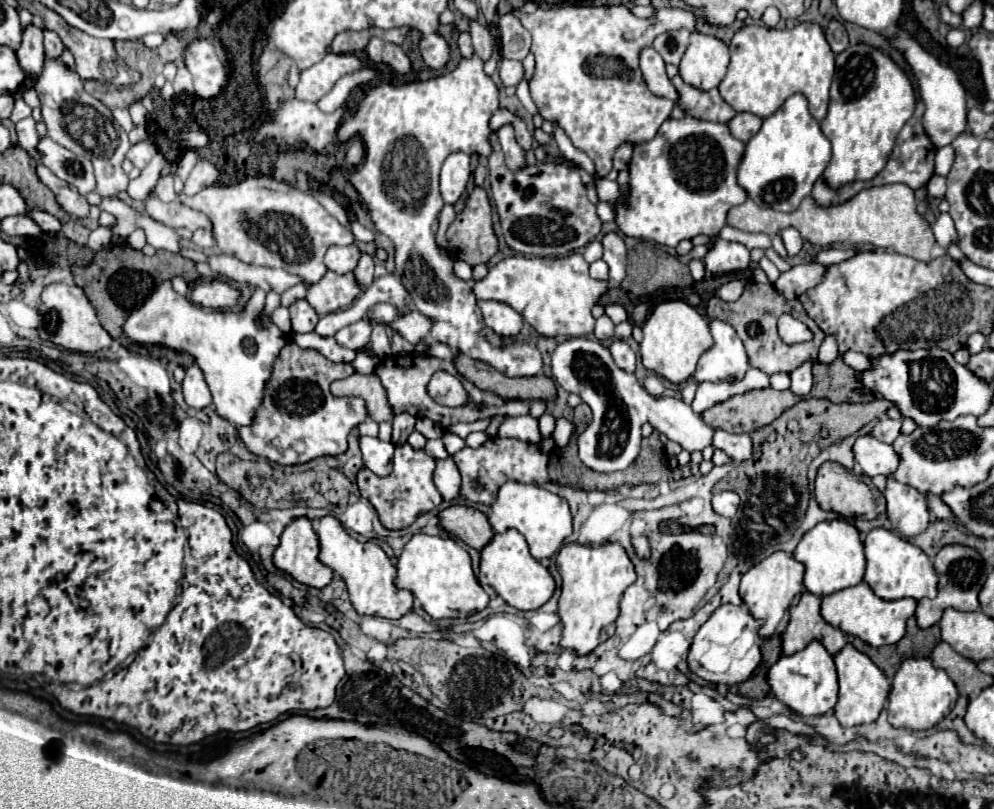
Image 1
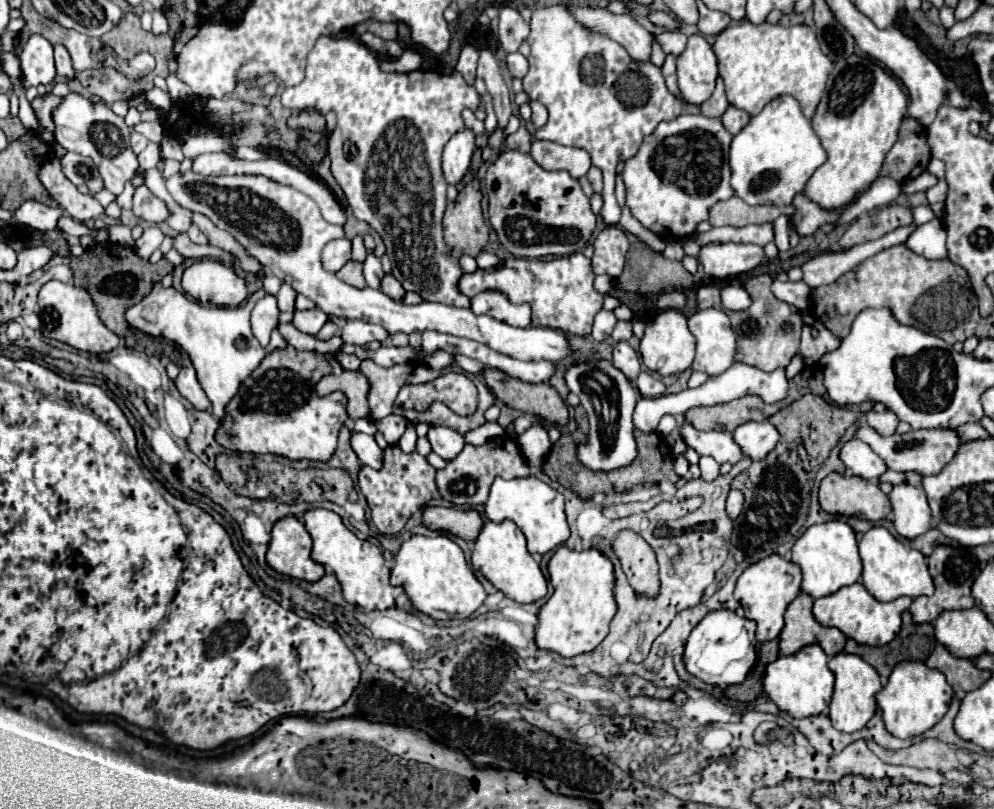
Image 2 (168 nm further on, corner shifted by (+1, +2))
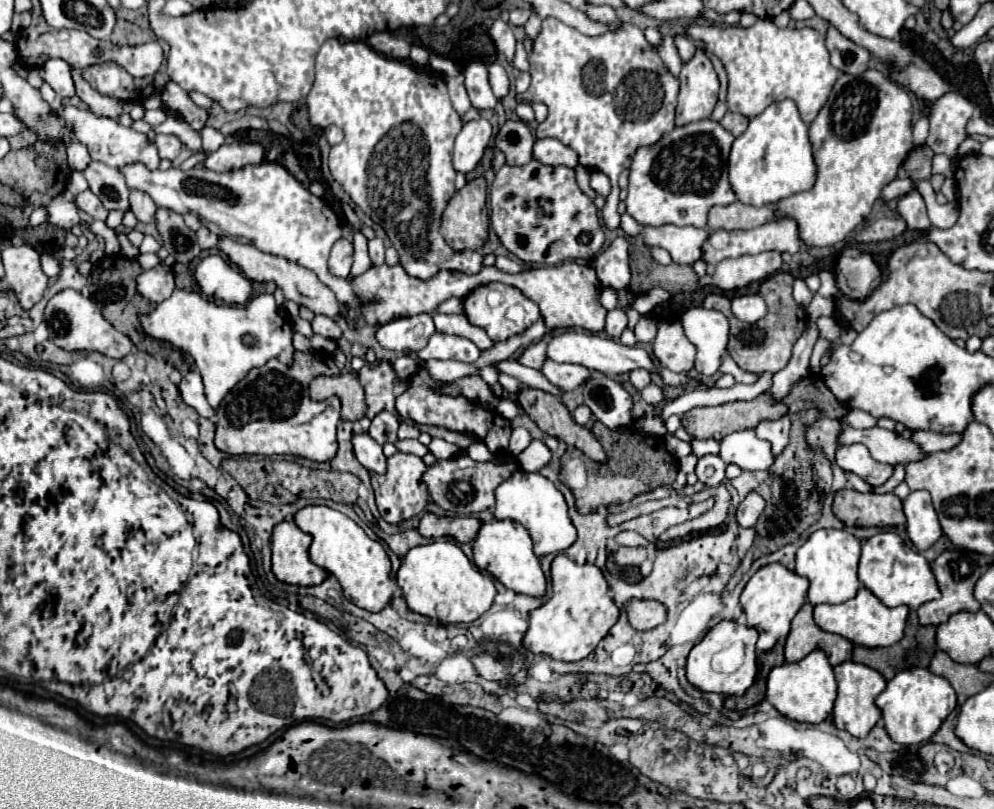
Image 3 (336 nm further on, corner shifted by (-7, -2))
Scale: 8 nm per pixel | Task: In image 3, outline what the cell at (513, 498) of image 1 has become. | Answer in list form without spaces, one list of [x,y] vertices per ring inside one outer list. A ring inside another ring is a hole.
[[[517,470],[509,480],[499,484],[499,488],[495,490],[495,498],[497,498],[495,510],[493,510],[495,518],[515,520],[523,524],[533,538],[533,552],[539,558],[551,552],[555,554],[565,552],[577,540],[577,532],[575,532],[575,526],[571,524],[569,506],[563,494],[555,488],[555,484],[549,478],[541,476],[539,472],[529,474],[529,472]]]

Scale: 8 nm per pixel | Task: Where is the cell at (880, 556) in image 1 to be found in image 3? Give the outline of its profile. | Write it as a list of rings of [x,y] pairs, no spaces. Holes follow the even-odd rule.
[[[879,532],[863,542],[863,552],[859,560],[859,580],[889,608],[901,604],[909,608],[919,608],[921,604],[929,600],[937,600],[941,596],[937,580],[925,556],[909,548],[905,540],[895,532]]]

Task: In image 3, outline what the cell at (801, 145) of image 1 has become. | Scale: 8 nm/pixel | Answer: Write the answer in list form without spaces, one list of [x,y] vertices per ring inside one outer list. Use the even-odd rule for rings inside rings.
[[[793,100],[775,102],[763,114],[751,118],[749,128],[733,142],[729,154],[729,180],[739,202],[751,206],[777,204],[815,184],[817,164],[807,128]]]

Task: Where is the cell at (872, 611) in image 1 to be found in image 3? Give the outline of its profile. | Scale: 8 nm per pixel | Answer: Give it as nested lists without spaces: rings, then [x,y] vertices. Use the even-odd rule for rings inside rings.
[[[861,588],[855,598],[847,600],[843,604],[817,604],[815,612],[813,612],[815,622],[821,630],[839,634],[839,636],[847,638],[849,642],[861,644],[861,646],[867,646],[867,648],[883,648],[883,646],[893,646],[895,642],[899,642],[903,638],[907,614],[909,614],[907,606],[887,608],[867,588]]]

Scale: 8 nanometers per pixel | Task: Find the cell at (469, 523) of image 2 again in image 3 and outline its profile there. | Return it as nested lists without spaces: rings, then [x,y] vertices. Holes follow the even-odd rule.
[[[425,512],[417,530],[427,538],[451,536],[457,542],[473,542],[479,528],[481,522],[473,516],[435,516],[433,512]]]

